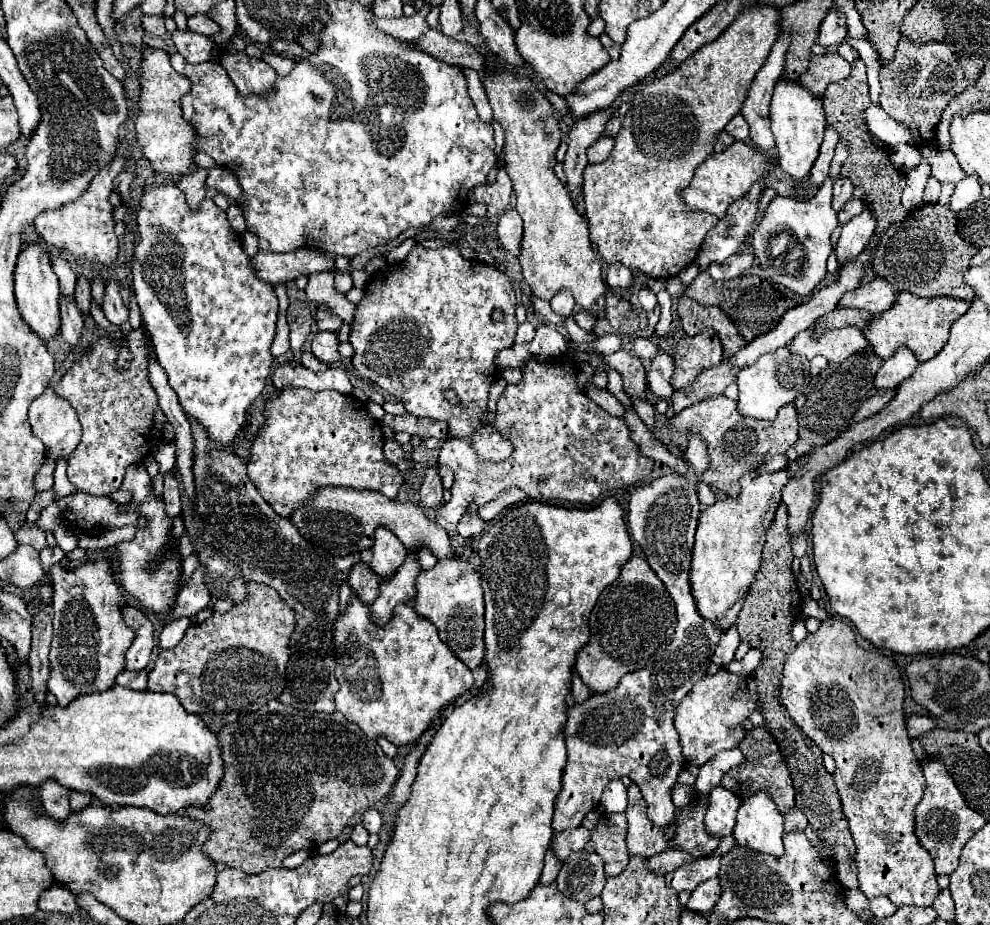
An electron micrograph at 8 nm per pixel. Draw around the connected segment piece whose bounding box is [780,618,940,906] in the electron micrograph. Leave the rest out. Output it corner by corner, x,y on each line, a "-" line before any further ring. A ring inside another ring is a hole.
826,618
820,628
812,634
808,634
808,638
804,642
800,642
796,646
796,650
788,656
786,664
784,664
784,674
782,674
782,688
780,688
780,696
782,702
788,710
788,714
792,716
792,720
820,746
822,752
830,754
836,760
836,770
832,774
834,784
838,788
840,800
842,800
842,810
844,816
848,818
850,824
850,832
854,836
854,844
856,844
856,866
858,866
858,880
860,880
860,890
864,892
864,896
868,900
876,898
876,896
886,896
892,904
896,906
932,906
934,898
940,892
940,886
936,884
936,874
934,874
934,862
932,856
928,854
928,850
918,842
916,836
916,818
914,818
914,808
920,802
920,796
924,794
924,772
920,772
920,762
916,760
912,746
910,746
910,736
906,732
906,724
904,724
904,682
900,676
900,670
896,666
896,662
880,652
866,652
856,644
856,636
854,630
840,618

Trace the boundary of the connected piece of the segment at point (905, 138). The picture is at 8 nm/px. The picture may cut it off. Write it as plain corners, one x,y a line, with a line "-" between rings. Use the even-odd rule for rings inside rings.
872,102
866,108
866,128
872,136
876,136
888,146
908,144
912,138
910,132
900,122
896,122
892,116
888,116
876,102

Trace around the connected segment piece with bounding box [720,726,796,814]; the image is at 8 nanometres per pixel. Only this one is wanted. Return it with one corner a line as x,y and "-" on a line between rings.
760,726
752,732
748,732
740,744
740,750
746,756
746,762
742,766
726,772
720,784
740,798
748,798
754,792
766,792
766,794
770,794
770,798
778,806
780,814
794,808
794,794
796,792
794,792
794,784
792,784
792,774
788,772
788,766
784,764
784,756
778,748
776,740
772,740
772,734
768,732
768,728

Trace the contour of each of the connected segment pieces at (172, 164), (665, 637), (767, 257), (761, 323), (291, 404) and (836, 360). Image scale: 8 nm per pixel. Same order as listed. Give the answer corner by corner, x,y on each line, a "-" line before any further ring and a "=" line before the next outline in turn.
148,48
144,52
142,62
142,74
140,74
140,112
136,116
136,140
142,146
144,156
148,158
154,172
166,172
166,174
188,174
192,168
196,168
194,156
198,154
196,148
196,128
188,124
182,116
182,96
190,92
190,80
186,76
180,76
170,66
170,56
164,50
=
632,556
622,572
620,578
610,584
606,590
602,590
592,614
590,614
590,640
576,656
576,670
578,676
592,688
592,692
608,692
618,686
620,678
628,672
652,666
654,658
666,650
666,646
672,642
672,634
676,628
676,608
666,592
662,580
656,576
656,572
648,566
648,562
640,556
=
831,177
824,181
824,186
810,200
776,194
752,234
754,256
764,274
798,296
808,296
826,276
826,256
832,252
830,234
838,226
838,214
832,208
832,194
=
700,272
694,278
694,282
686,286
684,294
702,306
722,308
728,314
728,318
734,322
734,326
740,330
746,342
776,328
776,324
780,322
780,316
784,316
784,312
788,312
798,304
798,300
794,298
776,298
776,290
770,290
770,284
764,284
760,276
754,276
754,274
738,276
732,280
714,280
708,272
=
284,388
282,392
276,392
272,402
266,406
266,424
262,426
250,450
248,478
256,484
258,492
274,508
274,512
284,518
290,518
292,510
306,504
310,494
320,486
374,490
394,500
404,480
398,470
384,460
382,446
384,432
380,428
380,422
372,420
366,412
366,406
354,396
344,396
336,390
312,392
306,388
=
840,328
830,330
826,334
814,334
814,332
802,332
796,334
796,338
788,346
792,352
806,356
812,360
814,356
824,356
832,364
840,364
848,360
854,354
862,354
868,350
868,342
860,328

